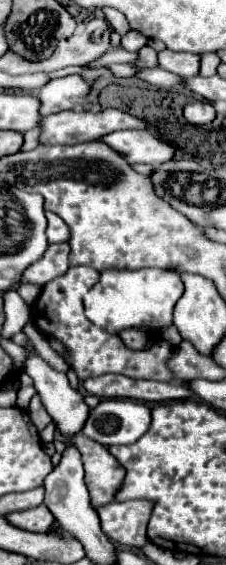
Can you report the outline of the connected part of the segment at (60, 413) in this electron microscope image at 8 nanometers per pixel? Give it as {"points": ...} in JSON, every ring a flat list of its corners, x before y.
{"points":[[27,349,27,351,31,353,31,357,27,359,27,369,25,369,25,371,27,371,27,373,31,375,31,379,35,381,37,395,41,397,41,401,43,401,47,413,51,415,53,423,57,425,59,433,65,435,65,437,75,437,75,435,79,435,81,429,83,429,83,425,85,425,85,421,87,421,87,417,89,417,91,407,83,401,83,395,69,385,67,375,53,371,53,369,39,357,39,353,37,353,35,349]]}

